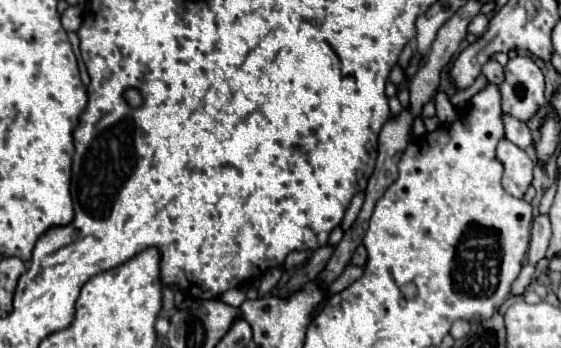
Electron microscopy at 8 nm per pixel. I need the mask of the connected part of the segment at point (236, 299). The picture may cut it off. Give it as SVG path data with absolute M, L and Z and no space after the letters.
M235 287L221 295L220 300L233 307L240 307L246 300L246 291L241 287Z

